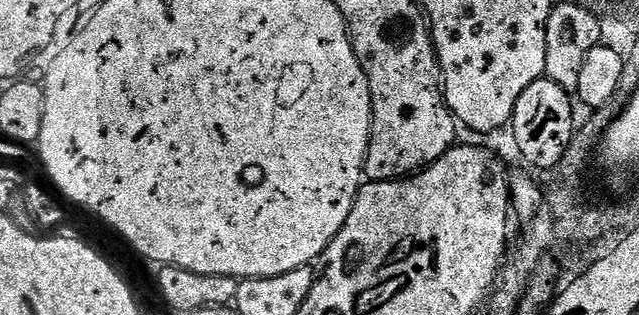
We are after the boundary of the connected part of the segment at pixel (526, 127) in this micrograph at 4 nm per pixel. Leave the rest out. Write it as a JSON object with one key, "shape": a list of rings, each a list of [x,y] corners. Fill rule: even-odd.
{"shape":[[[548,78],[531,82],[523,94],[519,94],[519,102],[515,104],[511,129],[513,140],[517,143],[517,152],[533,168],[553,168],[560,165],[567,154],[568,144],[575,133],[573,124],[573,104],[575,100],[559,83]]]}

